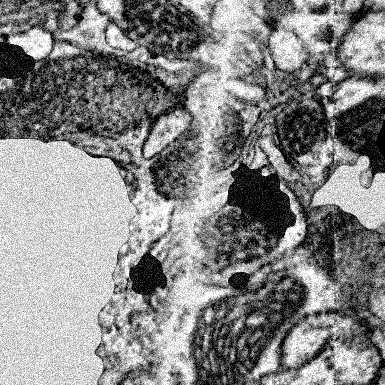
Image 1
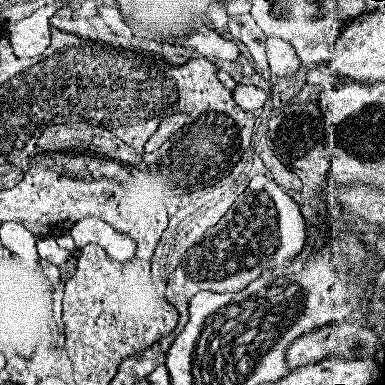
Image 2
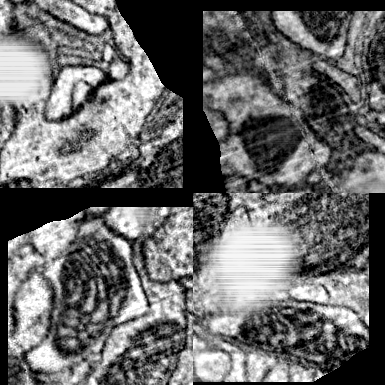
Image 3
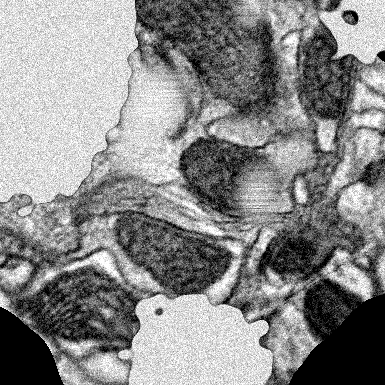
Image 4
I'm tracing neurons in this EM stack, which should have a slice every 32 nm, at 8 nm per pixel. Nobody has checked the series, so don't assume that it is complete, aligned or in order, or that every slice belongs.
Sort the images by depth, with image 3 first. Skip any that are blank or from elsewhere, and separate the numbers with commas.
3, 4, 1, 2

